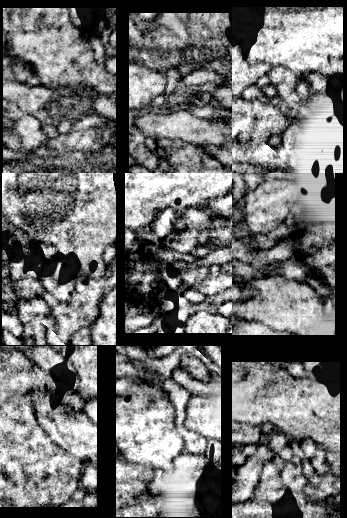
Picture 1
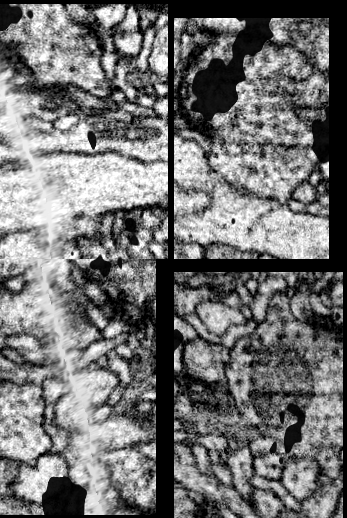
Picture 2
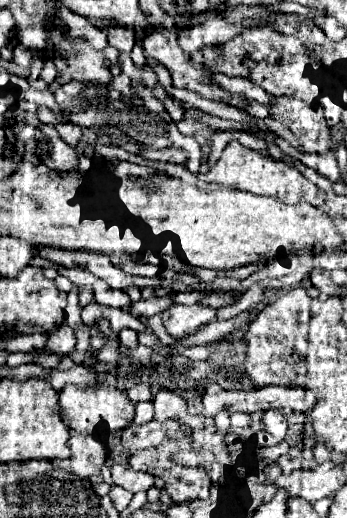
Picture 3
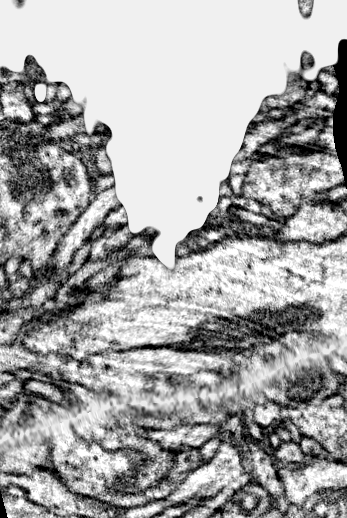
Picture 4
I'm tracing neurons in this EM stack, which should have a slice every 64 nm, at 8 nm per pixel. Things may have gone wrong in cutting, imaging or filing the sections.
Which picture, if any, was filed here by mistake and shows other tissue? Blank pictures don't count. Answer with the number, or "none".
none

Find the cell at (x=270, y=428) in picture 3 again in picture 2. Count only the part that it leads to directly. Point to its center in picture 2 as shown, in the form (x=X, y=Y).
(x=270, y=467)

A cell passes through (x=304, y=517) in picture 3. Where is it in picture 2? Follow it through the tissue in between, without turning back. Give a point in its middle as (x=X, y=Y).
(x=266, y=505)

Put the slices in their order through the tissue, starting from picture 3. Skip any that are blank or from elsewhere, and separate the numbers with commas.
3, 4, 1, 2

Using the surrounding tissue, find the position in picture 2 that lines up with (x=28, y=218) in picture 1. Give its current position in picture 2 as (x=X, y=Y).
(x=265, y=411)

